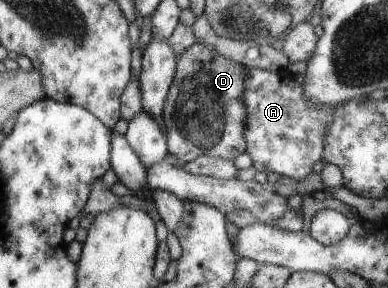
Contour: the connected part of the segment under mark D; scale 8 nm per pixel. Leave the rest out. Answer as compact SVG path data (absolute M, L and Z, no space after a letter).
M196 41L179 54L162 120L169 153L187 163L200 155L233 161L247 152L245 134L249 116L244 102L245 68L202 41Z

